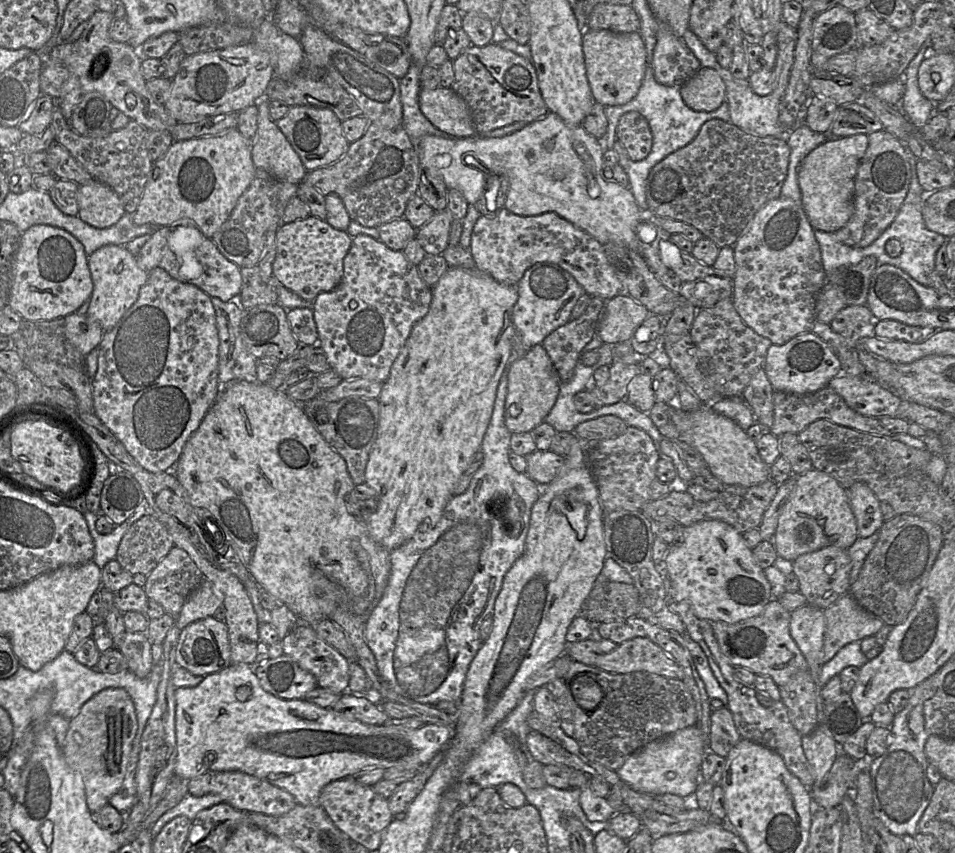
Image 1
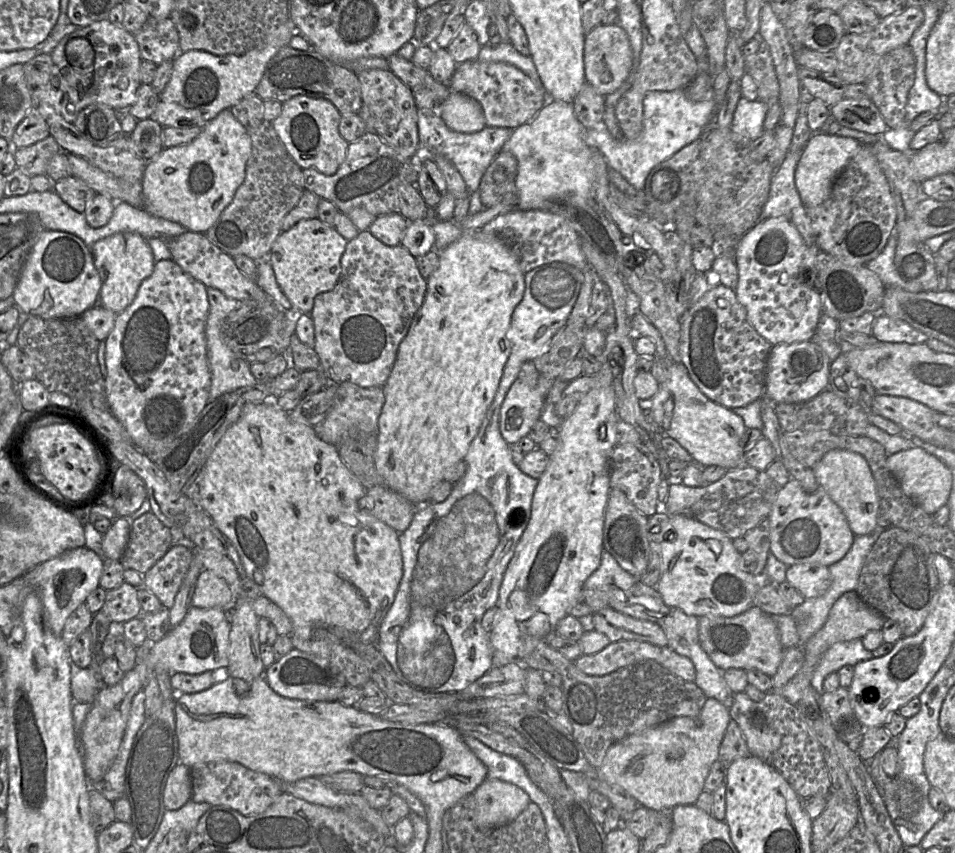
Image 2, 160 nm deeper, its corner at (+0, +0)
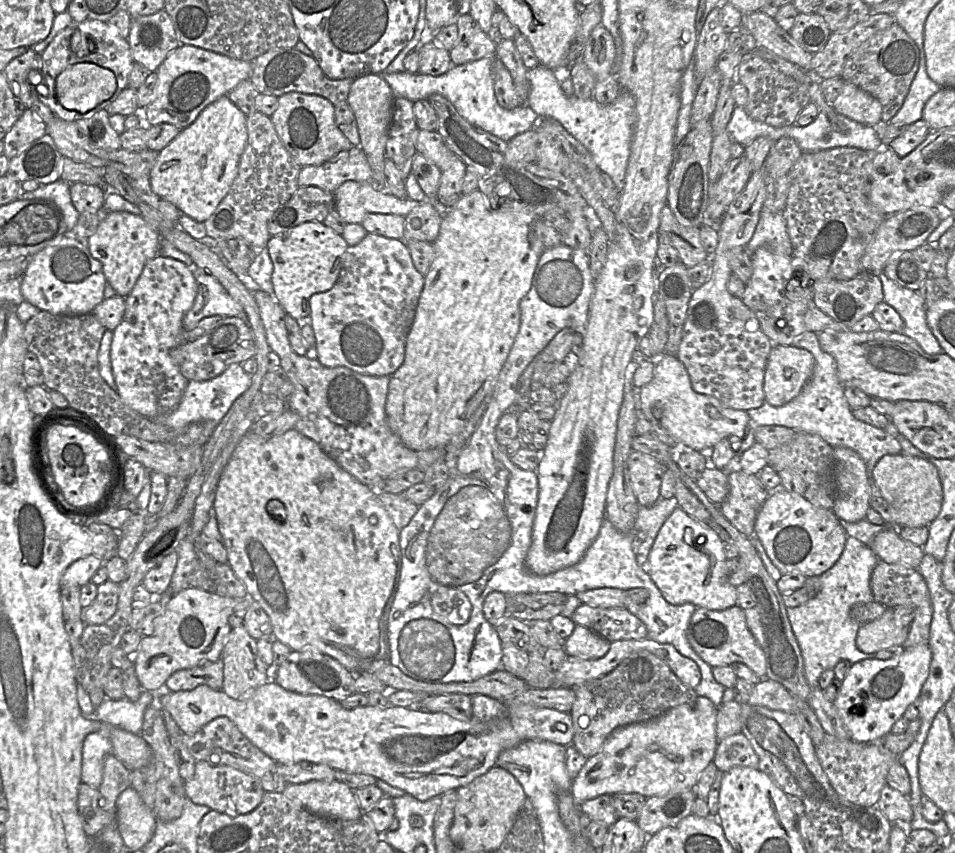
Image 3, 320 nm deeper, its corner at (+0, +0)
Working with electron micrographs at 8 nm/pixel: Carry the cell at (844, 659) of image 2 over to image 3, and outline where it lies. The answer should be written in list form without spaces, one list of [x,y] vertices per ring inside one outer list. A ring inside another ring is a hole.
[[[848,536],[837,562],[820,575],[819,593],[801,606],[786,609],[801,649],[805,677],[811,688],[819,687],[818,679],[823,671],[833,669],[841,660],[854,664],[861,660],[875,659],[875,653],[863,653],[857,648],[855,640],[860,625],[850,617],[850,610],[856,604],[873,601],[870,579],[878,561],[869,546]]]

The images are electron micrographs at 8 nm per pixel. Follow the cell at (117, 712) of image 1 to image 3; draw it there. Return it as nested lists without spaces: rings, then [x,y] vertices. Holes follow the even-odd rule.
[[[195,587],[172,594],[163,614],[154,619],[153,633],[142,636],[133,655],[135,674],[142,689],[161,692],[174,672],[193,668],[202,662],[219,660],[232,629],[228,622],[230,615],[236,611],[246,611],[252,601],[247,595],[243,598],[224,597]]]

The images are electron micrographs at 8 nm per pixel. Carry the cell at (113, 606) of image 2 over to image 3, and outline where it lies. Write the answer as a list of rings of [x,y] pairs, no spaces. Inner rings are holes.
[[[105,581],[97,586],[97,596],[83,610],[82,619],[86,624],[103,624],[109,620],[117,608],[119,585],[113,581]]]

